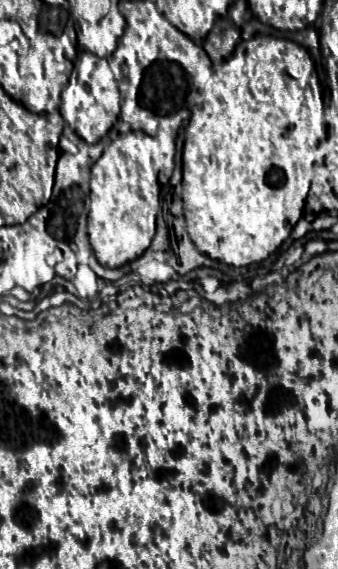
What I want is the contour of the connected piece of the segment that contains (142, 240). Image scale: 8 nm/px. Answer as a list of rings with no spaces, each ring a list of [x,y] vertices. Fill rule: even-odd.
[[[142,131],[114,139],[92,165],[88,237],[98,263],[118,269],[138,259],[152,243],[160,209],[160,185],[152,167],[152,137]]]

